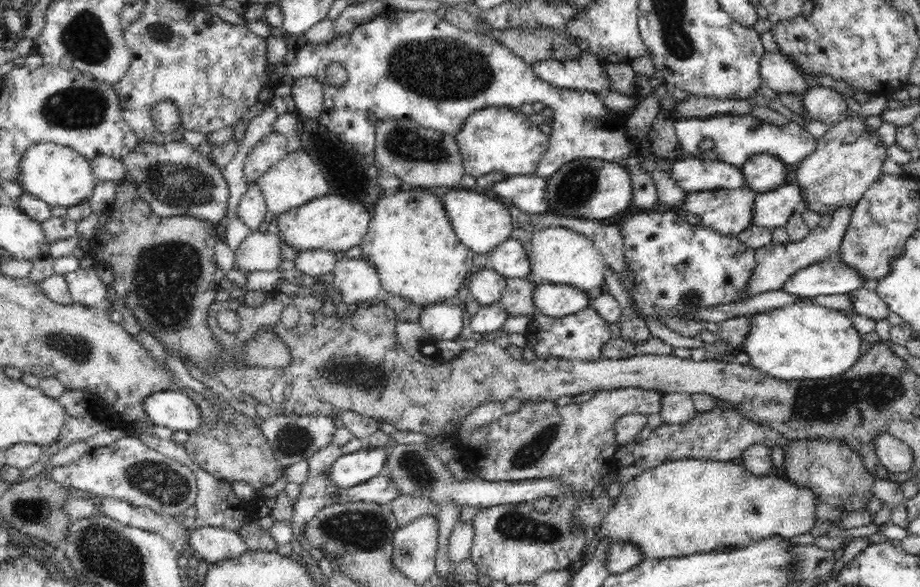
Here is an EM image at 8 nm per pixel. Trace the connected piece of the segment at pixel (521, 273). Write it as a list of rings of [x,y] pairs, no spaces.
[[[508,238],[492,251],[492,268],[508,279],[516,277],[526,279],[531,270],[527,254],[522,247],[522,242]]]

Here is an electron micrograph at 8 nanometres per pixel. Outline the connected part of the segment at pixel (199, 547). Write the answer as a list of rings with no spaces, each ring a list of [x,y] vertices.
[[[204,527],[187,529],[191,554],[204,561],[215,563],[219,560],[236,558],[247,550],[242,537],[225,528]]]

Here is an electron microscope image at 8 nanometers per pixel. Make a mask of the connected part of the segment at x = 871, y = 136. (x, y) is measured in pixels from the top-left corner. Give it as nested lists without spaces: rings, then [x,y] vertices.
[[[844,119],[833,124],[826,134],[817,140],[816,150],[800,162],[796,170],[796,180],[802,187],[804,208],[828,214],[837,207],[855,204],[881,176],[886,148],[878,146],[880,138],[864,122],[866,120]]]

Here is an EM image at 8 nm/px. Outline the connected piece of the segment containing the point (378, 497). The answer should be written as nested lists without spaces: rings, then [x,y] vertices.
[[[380,473],[362,484],[339,490],[339,498],[343,502],[364,501],[386,505],[400,495],[402,494],[395,480],[389,478],[386,473]]]

